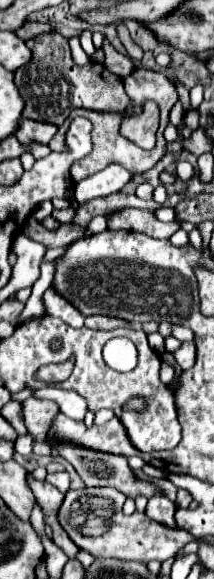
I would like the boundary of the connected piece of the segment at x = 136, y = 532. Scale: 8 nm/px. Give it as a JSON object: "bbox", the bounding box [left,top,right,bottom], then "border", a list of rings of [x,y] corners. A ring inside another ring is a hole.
{"bbox":[58,488,194,562],"border":[[[82,488],[82,490],[68,490],[64,496],[64,502],[58,510],[58,522],[60,526],[66,530],[66,534],[70,536],[70,540],[90,552],[94,558],[120,558],[120,560],[140,560],[140,562],[150,562],[150,560],[158,560],[164,562],[168,558],[174,558],[174,554],[188,542],[194,540],[192,534],[188,534],[186,530],[170,530],[158,522],[152,522],[146,518],[146,514],[130,514],[126,516],[122,512],[122,504],[124,504],[126,496],[122,492],[118,492],[116,488]]]}

